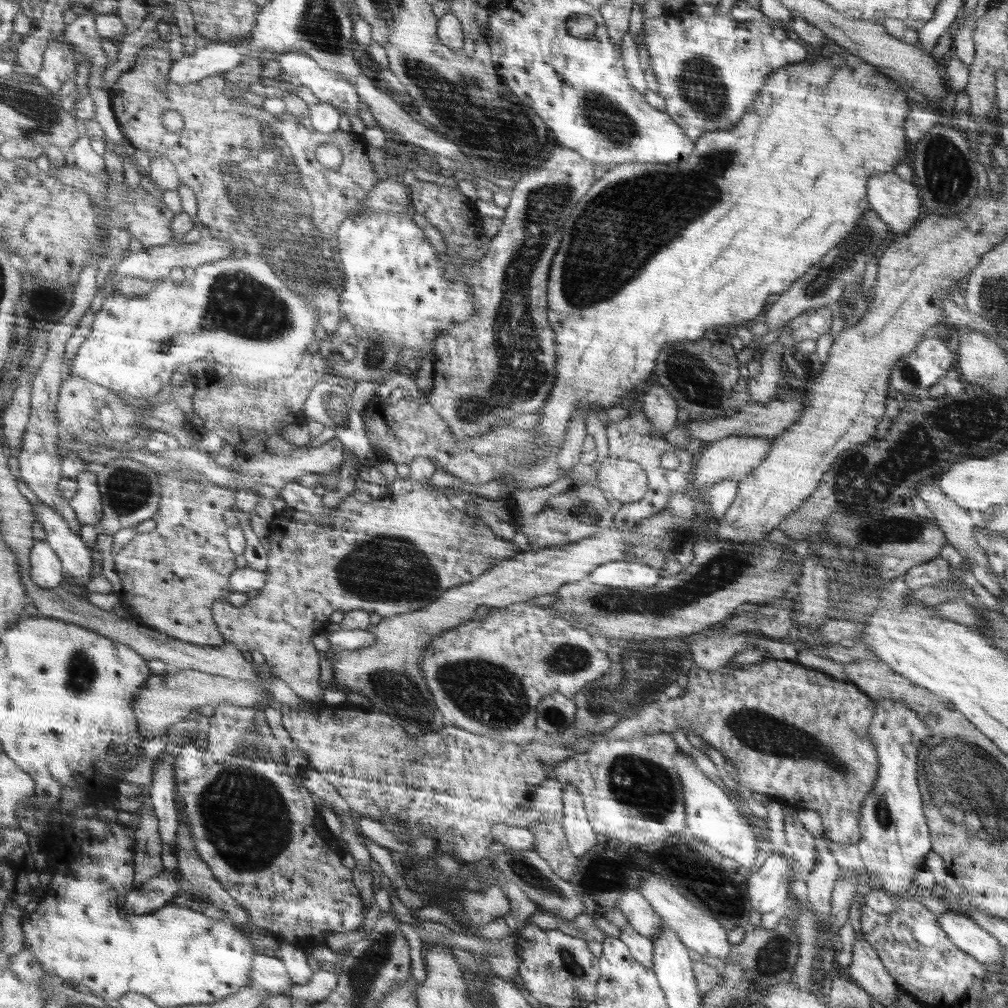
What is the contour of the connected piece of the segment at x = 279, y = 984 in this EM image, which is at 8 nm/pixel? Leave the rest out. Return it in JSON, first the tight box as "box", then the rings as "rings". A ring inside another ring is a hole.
{"box":[250,951,294,995],"rings":[[[261,951],[254,956],[252,970],[250,970],[250,980],[259,989],[268,990],[274,995],[280,995],[294,985],[284,961],[280,960],[278,954],[266,951]]]}

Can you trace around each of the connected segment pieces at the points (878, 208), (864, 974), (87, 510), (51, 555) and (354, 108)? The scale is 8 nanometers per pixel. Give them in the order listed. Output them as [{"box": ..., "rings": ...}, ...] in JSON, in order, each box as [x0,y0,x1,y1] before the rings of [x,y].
[{"box":[868,172,922,238],"rings":[[[893,172],[870,176],[868,198],[869,206],[888,225],[892,238],[910,232],[922,217],[922,202],[916,188]]]},{"box":[848,935,899,1006],"rings":[[[858,935],[852,946],[852,959],[848,972],[857,984],[874,998],[878,1006],[896,1004],[899,988],[894,977],[885,969],[874,948]]]},{"box":[71,469,105,526],"rings":[[[84,469],[77,480],[80,482],[80,491],[71,500],[71,505],[76,509],[82,526],[86,523],[98,525],[105,515],[98,469]]]},{"box":[31,539,65,589],"rings":[[[46,539],[36,542],[31,560],[34,582],[38,587],[54,589],[64,585],[65,564],[50,542]]]},{"box":[278,51,366,136],"rings":[[[288,51],[280,55],[278,60],[278,66],[283,74],[282,78],[295,76],[300,80],[303,86],[307,86],[314,93],[316,98],[319,98],[319,102],[331,104],[332,107],[342,109],[346,111],[347,117],[350,119],[352,124],[352,132],[357,136],[362,135],[366,126],[363,124],[361,119],[358,117],[357,112],[359,108],[359,96],[356,92],[356,86],[348,82],[348,78],[344,78],[342,74],[336,74],[336,72],[330,72],[326,68],[320,68],[310,56],[302,54],[302,52]]]}]

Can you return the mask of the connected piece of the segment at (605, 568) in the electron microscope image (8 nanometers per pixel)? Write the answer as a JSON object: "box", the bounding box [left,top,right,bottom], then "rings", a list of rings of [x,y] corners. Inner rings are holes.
{"box":[588,560,663,588],"rings":[[[640,560],[614,561],[601,564],[590,572],[588,579],[594,584],[613,588],[651,588],[660,582],[663,571],[652,568]]]}

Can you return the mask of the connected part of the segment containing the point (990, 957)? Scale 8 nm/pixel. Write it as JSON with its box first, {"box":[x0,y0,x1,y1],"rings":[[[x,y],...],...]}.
{"box":[938,909,1004,964],"rings":[[[952,909],[938,914],[938,923],[945,929],[958,948],[969,952],[983,963],[1000,964],[1004,958],[1004,947],[992,933],[980,927],[972,917]]]}

